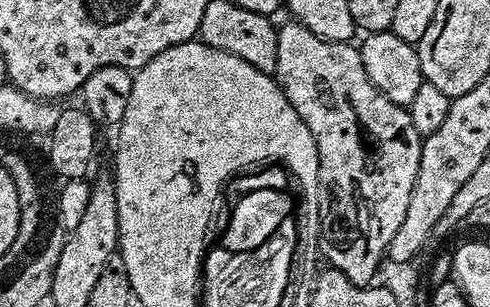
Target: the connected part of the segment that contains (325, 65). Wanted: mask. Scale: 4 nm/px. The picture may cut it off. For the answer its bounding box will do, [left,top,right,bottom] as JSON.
[273,19,424,286]

